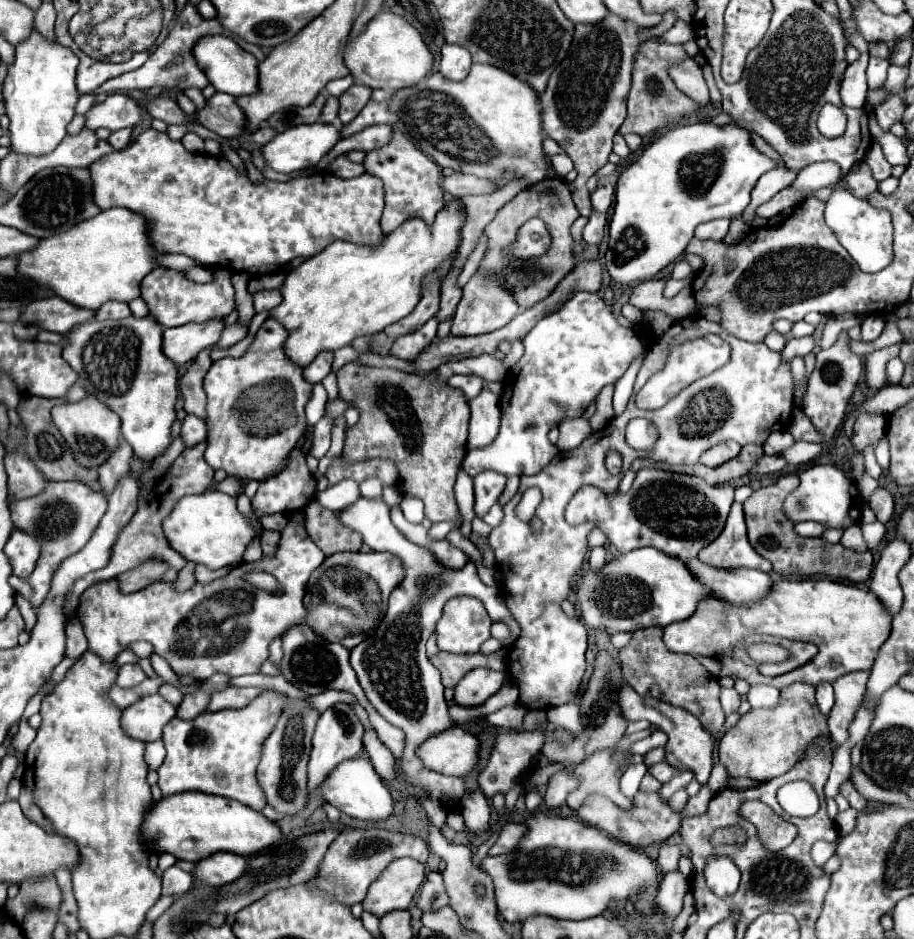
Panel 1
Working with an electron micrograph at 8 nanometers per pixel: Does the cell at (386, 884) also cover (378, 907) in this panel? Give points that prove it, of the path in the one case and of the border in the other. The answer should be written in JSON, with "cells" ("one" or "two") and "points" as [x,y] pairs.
{"cells":"one","points":[[380,906]]}

